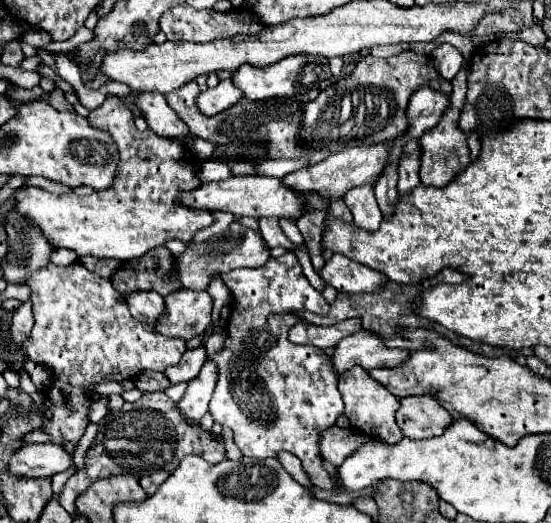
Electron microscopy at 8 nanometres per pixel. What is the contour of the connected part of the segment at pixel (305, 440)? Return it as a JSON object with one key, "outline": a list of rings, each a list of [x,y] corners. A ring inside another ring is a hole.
{"outline":[[[286,252],[280,258],[270,258],[268,264],[260,268],[236,268],[222,274],[222,280],[230,288],[234,302],[228,320],[228,338],[224,348],[212,358],[220,374],[214,396],[210,400],[210,414],[214,416],[214,422],[232,428],[234,442],[244,456],[268,458],[276,456],[278,450],[288,450],[302,460],[302,466],[308,472],[312,484],[324,490],[332,490],[334,480],[322,468],[318,454],[318,434],[332,426],[344,412],[344,402],[336,388],[338,376],[332,366],[332,358],[326,356],[322,348],[300,346],[288,340],[290,328],[302,320],[298,314],[300,310],[324,316],[330,312],[330,304],[318,290],[308,284],[306,276],[302,274],[302,266],[292,252]]]}

